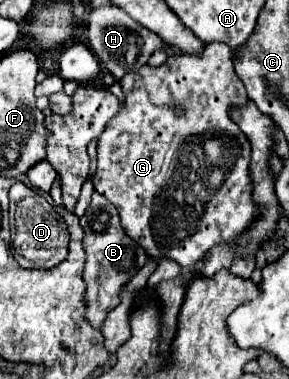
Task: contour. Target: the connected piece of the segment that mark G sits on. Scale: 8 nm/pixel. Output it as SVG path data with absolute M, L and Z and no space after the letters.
M219 42L207 44L199 54L173 56L157 68L145 66L129 72L121 78L121 86L125 106L97 138L95 192L119 210L127 236L137 240L149 258L169 258L181 266L193 266L211 246L245 232L259 214L251 198L251 146L239 126L229 118L229 106L243 106L249 100L243 82L233 72L231 48Z

